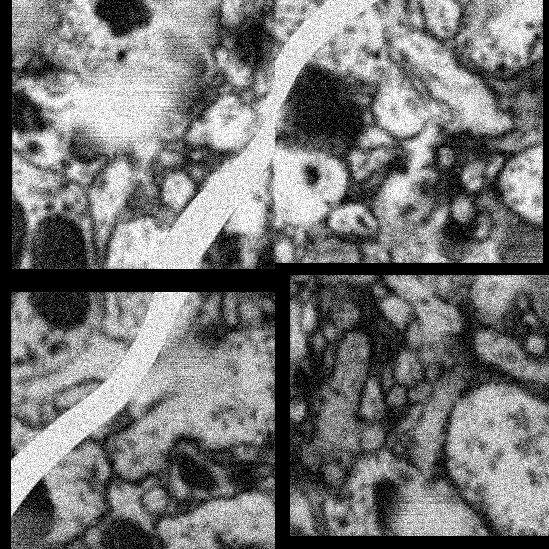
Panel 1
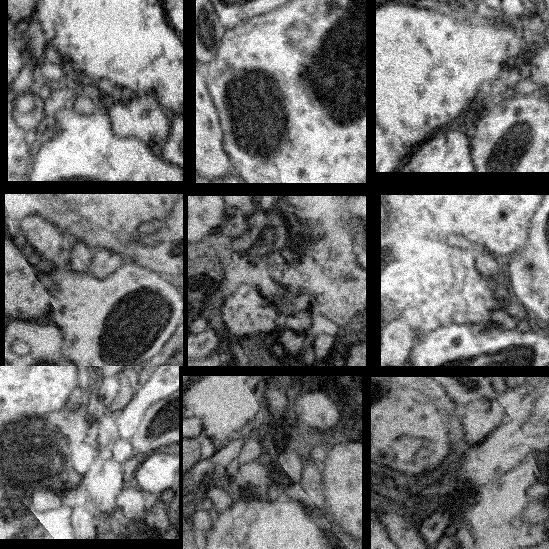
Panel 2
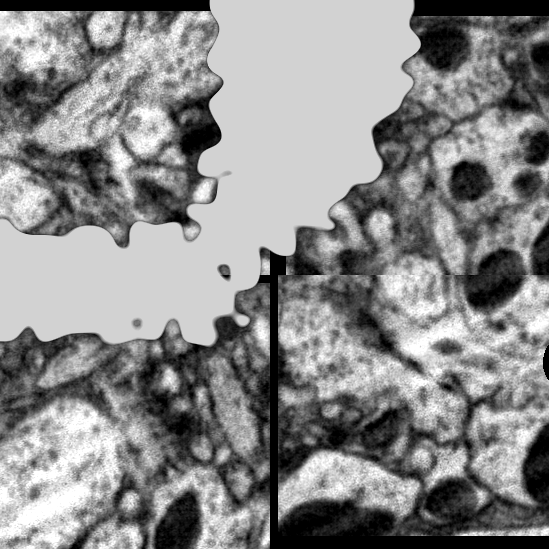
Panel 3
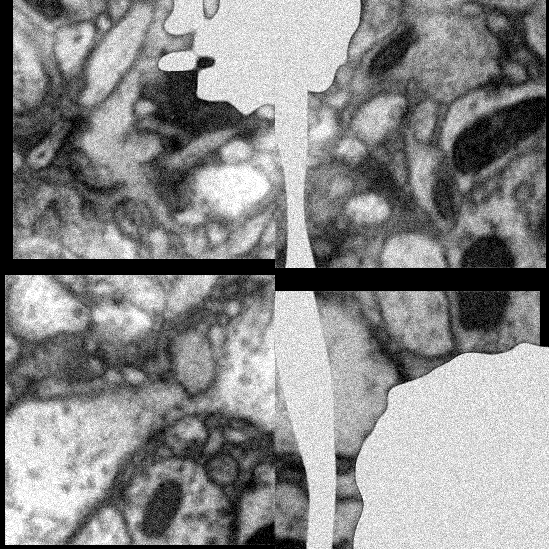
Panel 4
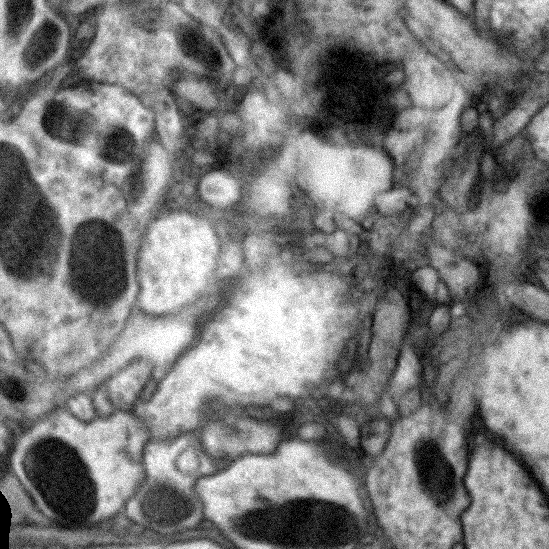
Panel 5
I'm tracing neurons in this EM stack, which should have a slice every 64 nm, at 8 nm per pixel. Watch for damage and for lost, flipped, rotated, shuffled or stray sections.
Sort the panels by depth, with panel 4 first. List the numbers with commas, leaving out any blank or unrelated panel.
4, 2, 5, 1, 3

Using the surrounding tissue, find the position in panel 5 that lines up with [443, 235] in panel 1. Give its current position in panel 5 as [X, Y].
[473, 193]

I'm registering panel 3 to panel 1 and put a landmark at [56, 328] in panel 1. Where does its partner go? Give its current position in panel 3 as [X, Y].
[496, 306]

